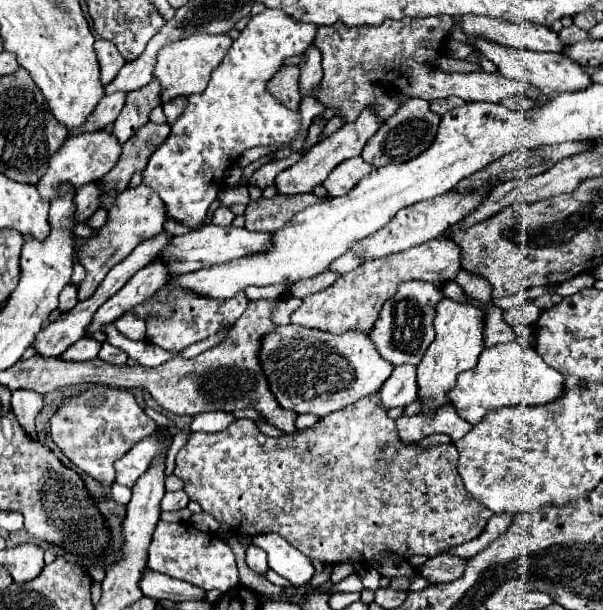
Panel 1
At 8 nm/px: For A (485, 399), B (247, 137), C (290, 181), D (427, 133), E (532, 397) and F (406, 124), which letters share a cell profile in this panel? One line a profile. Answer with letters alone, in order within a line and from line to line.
A E
B
C
D F

